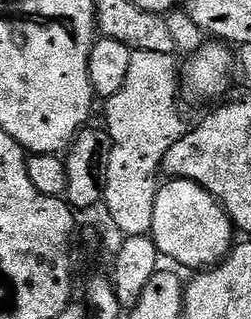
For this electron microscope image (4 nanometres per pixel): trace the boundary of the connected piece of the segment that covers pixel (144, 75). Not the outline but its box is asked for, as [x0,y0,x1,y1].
[103,50,186,236]

